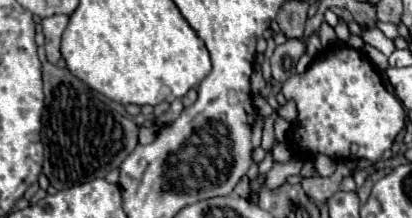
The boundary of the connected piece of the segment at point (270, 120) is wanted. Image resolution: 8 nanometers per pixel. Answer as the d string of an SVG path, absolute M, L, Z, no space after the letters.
M274 115L264 117L264 127L262 127L262 147L270 149L274 141Z

